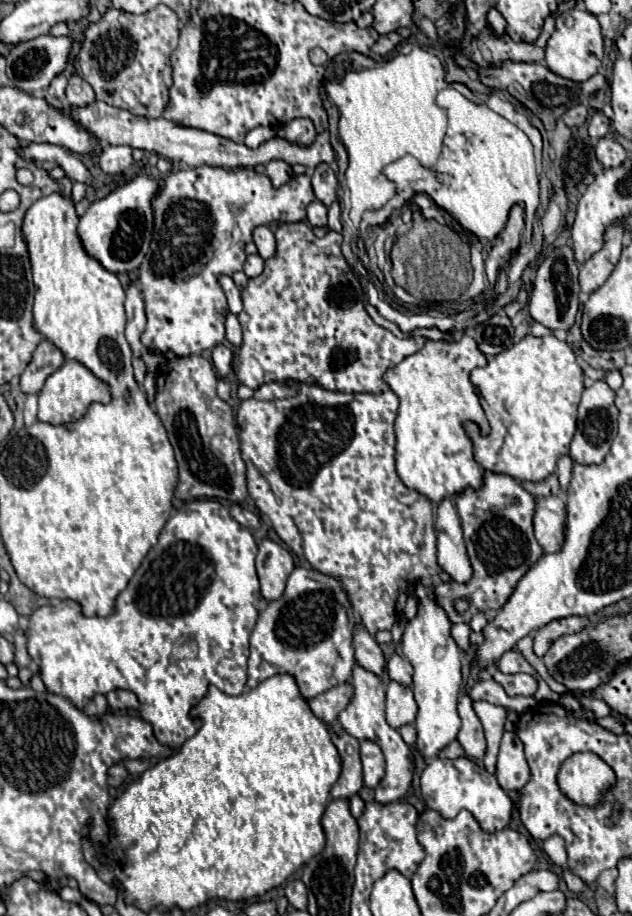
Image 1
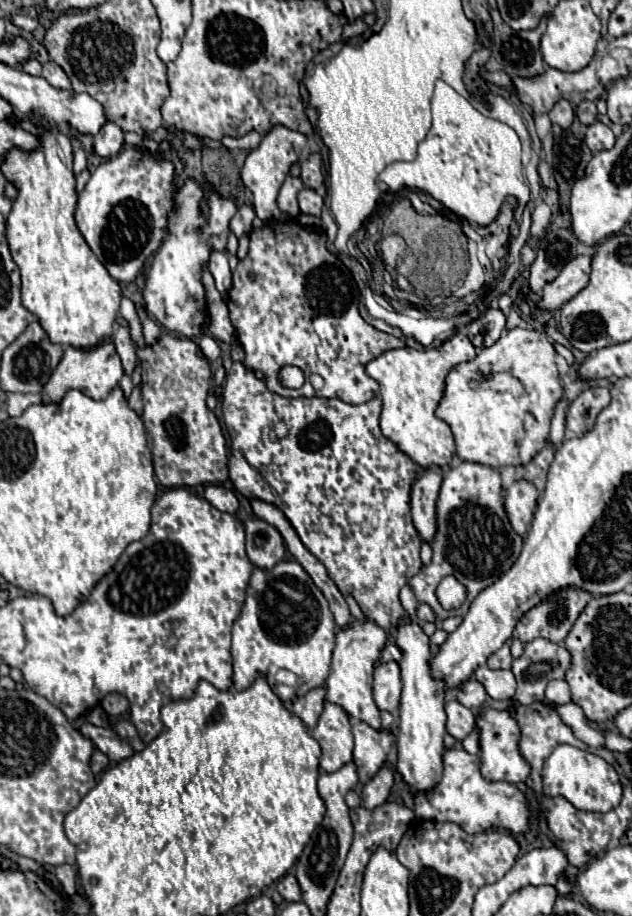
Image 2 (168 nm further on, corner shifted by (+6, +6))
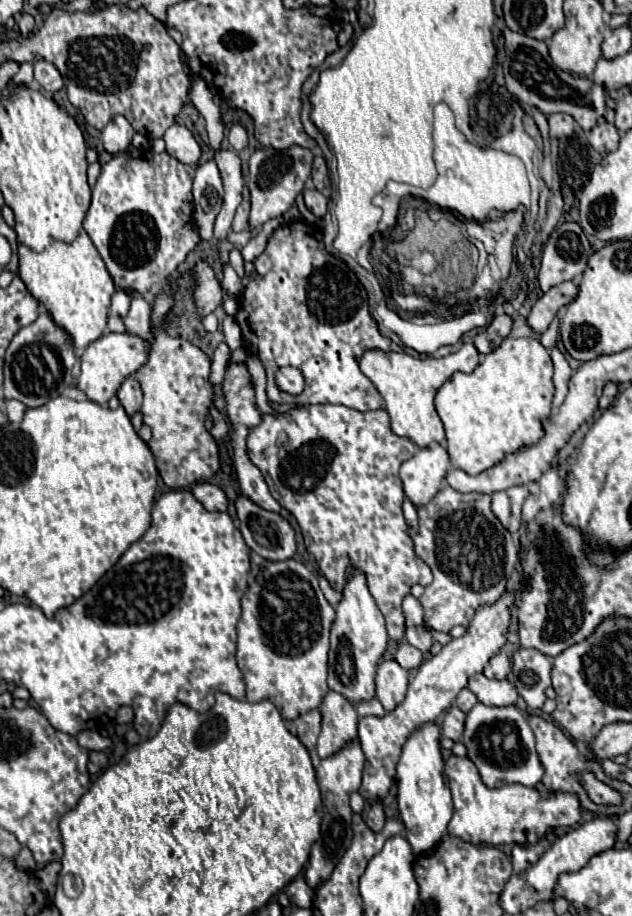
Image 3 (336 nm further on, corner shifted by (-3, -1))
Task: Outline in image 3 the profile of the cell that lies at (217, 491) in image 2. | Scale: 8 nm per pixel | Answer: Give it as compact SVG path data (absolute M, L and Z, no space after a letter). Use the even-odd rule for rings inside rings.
M199 482L191 488L191 494L203 504L205 510L227 510L227 496L221 488L209 484L209 482Z

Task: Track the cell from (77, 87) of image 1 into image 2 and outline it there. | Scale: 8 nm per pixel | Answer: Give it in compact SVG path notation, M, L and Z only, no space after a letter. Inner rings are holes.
M48 61L48 63L44 65L42 77L44 77L52 87L70 89L70 79L68 79L68 75L66 75L66 73L62 71L62 67L58 67L58 63L54 63L54 61Z

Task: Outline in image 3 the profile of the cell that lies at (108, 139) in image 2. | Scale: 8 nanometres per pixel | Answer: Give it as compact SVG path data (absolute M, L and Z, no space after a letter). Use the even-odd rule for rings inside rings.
M115 116L101 132L101 140L103 140L103 146L109 154L117 154L117 152L123 152L127 150L127 146L131 144L131 136L133 136L133 128L131 124L127 122L125 116Z

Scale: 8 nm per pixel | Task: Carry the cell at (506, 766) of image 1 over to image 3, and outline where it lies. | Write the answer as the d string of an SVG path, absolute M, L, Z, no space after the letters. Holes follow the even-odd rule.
M475 704L465 718L461 744L467 748L467 758L475 762L485 786L495 788L505 782L537 786L543 778L543 764L535 750L535 736L527 716L517 706L485 706Z

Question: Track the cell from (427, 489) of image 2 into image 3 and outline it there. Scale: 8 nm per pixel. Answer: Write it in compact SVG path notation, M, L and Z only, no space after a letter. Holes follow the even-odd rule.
M441 444L419 448L407 462L403 462L399 476L405 488L405 496L415 504L427 504L445 482L449 466L447 450Z

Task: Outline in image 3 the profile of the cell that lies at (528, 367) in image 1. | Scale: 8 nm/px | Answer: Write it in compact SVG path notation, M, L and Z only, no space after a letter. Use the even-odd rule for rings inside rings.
M505 338L501 346L493 352L485 354L479 366L471 374L453 374L435 396L435 408L445 426L447 436L447 454L449 462L455 468L475 476L497 462L503 460L505 454L519 450L521 446L529 446L539 442L543 436L543 420L551 414L553 400L553 362L549 358L547 348L537 338Z

